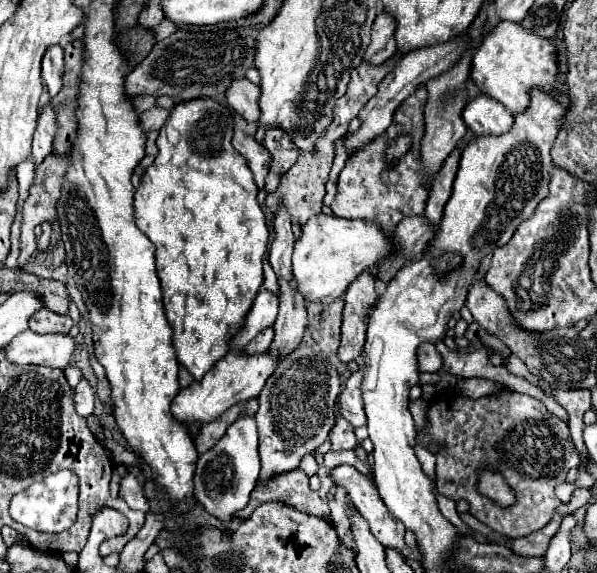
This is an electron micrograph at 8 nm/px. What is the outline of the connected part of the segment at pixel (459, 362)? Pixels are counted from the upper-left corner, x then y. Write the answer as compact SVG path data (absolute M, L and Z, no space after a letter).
M438 343L436 349L438 349L438 353L440 353L442 359L444 359L442 369L448 371L448 373L452 373L452 375L456 375L458 379L482 377L482 379L490 379L490 381L502 383L502 385L510 387L512 391L526 393L526 395L530 395L530 397L542 401L542 403L546 405L546 409L550 409L552 415L556 415L560 421L568 423L568 413L566 413L566 409L564 409L554 397L548 397L542 389L538 389L538 387L532 385L530 381L508 373L504 365L494 367L494 365L488 361L488 357L484 355L484 349L476 349L476 351L468 353L468 355L452 353L452 351L448 351L448 347L446 347L444 343Z

